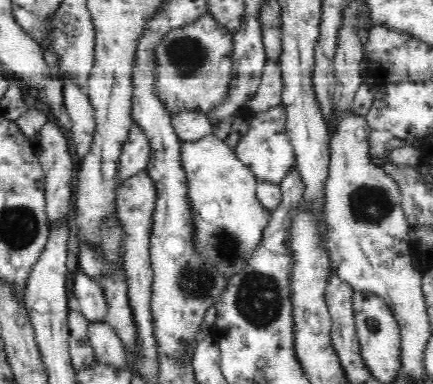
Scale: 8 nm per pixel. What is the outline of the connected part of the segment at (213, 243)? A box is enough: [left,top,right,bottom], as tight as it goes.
[180,134,270,278]

